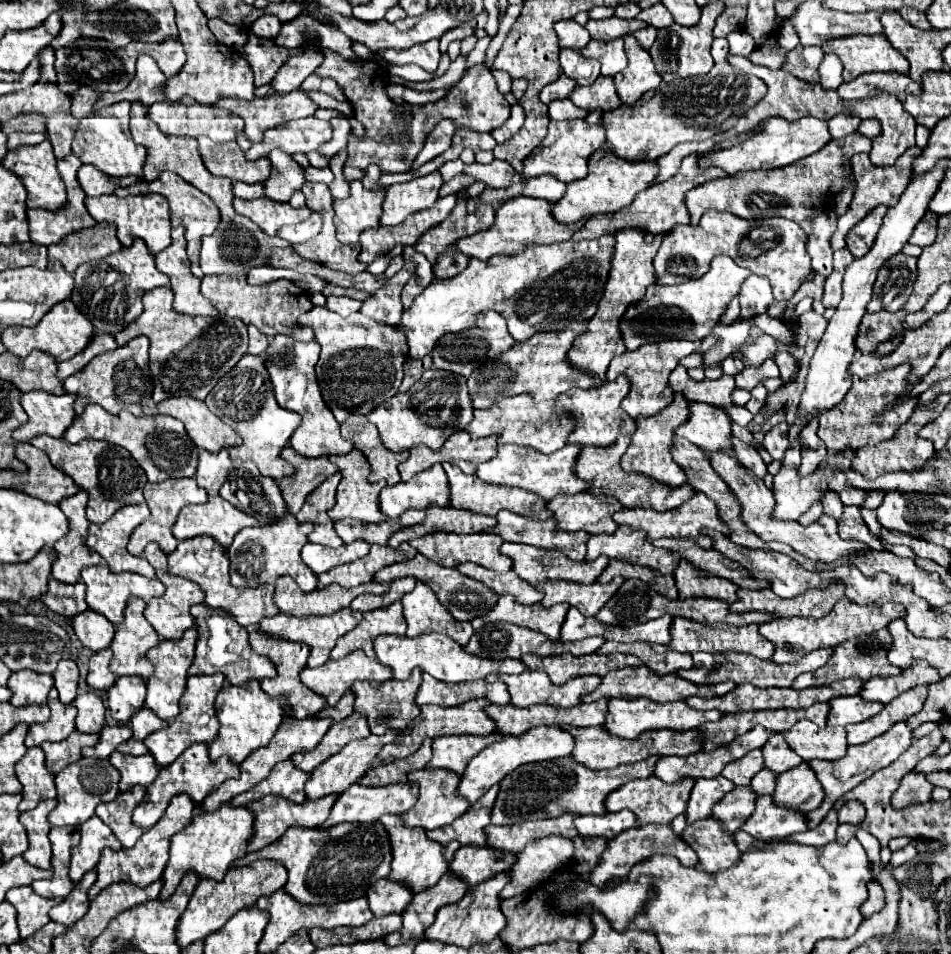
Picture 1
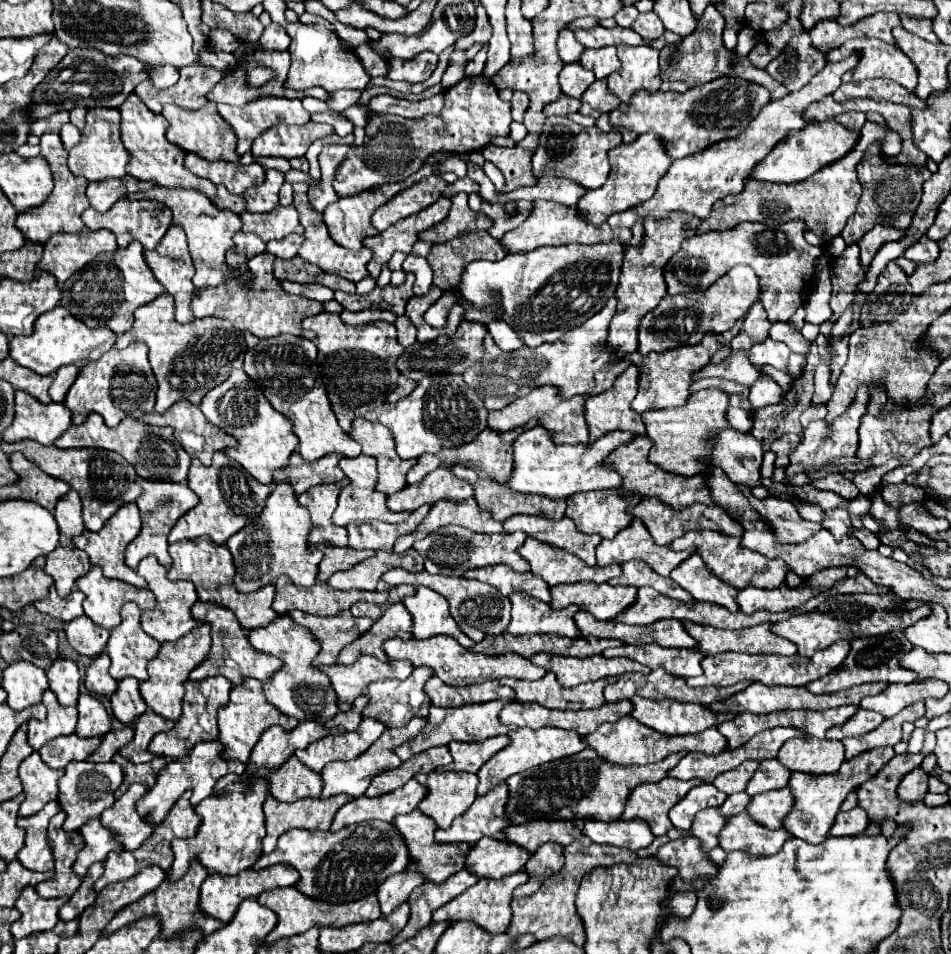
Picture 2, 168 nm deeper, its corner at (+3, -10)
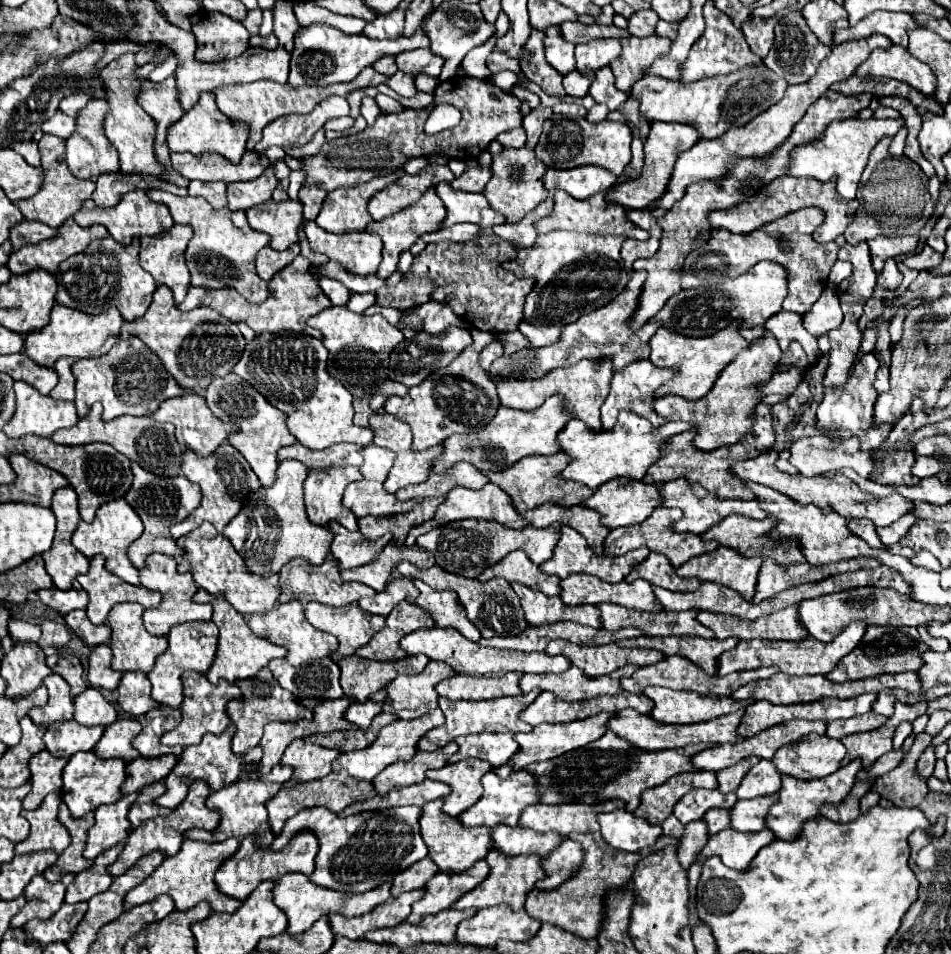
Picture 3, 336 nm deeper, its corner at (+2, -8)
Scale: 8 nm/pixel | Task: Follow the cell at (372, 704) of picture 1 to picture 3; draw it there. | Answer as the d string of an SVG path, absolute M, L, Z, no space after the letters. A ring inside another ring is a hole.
M430 660L420 674L394 678L386 686L388 696L382 706L382 712L394 714L402 720L412 720L436 710L438 694L434 686L450 676L452 676L452 668L448 664Z

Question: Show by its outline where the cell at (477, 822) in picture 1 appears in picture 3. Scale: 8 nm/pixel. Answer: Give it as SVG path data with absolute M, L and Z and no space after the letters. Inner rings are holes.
M524 770L512 772L506 780L500 780L494 772L488 772L482 778L482 786L484 786L484 794L482 794L480 802L476 802L474 806L470 806L466 812L462 812L458 816L458 820L464 828L474 828L474 826L494 828L494 826L500 826L500 824L514 828L522 810L536 802L536 788L534 788L536 782L534 782L532 774L524 774Z

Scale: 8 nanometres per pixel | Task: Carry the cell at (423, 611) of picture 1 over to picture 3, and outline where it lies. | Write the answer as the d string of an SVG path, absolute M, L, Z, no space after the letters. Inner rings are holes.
M420 580L414 584L420 590L420 596L412 602L416 606L424 608L426 612L430 612L434 626L456 628L464 638L468 638L472 642L478 642L482 638L480 632L476 630L476 626L466 618L464 608L460 606L460 602L452 590L434 590Z

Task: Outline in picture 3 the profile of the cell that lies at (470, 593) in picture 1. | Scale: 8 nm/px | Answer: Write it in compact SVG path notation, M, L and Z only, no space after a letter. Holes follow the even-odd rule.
M400 562L396 566L396 570L402 576L408 576L412 580L422 580L424 584L432 586L432 588L444 588L444 590L454 590L458 594L458 600L462 602L468 620L472 620L472 624L480 630L482 638L492 638L492 636L516 636L520 632L524 632L528 628L528 622L524 622L524 612L520 610L520 600L516 598L516 592L512 590L512 586L508 582L504 582L502 578L492 578L488 582L478 582L478 580L470 580L464 576L456 576L456 574L448 574L444 570L440 570L438 566L420 570L416 566L412 566L410 562Z

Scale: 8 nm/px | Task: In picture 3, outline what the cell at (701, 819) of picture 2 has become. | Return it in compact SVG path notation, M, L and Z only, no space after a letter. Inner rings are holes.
M702 818L692 822L692 824L686 824L686 832L684 832L680 846L678 846L678 858L680 858L684 868L688 868L698 858L698 854L706 846L708 838L710 838L708 826Z

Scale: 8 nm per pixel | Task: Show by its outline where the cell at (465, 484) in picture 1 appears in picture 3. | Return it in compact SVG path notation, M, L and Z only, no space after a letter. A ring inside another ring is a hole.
M558 452L552 456L522 458L520 462L516 462L516 466L510 466L498 472L484 472L484 476L496 486L500 486L512 498L516 512L524 514L526 510L534 510L546 502L558 504L562 508L570 508L584 502L588 496L592 496L594 490L588 490L588 486L580 486L578 482L552 482L552 474L556 474L556 470L562 470L562 468L564 468L564 454Z

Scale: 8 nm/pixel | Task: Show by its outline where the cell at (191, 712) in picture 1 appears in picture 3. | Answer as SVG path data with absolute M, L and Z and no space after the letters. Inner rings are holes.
M186 672L182 676L182 684L184 684L184 702L180 706L182 722L174 730L170 730L162 736L162 744L186 748L190 744L198 744L206 732L212 732L218 736L226 730L226 726L230 724L230 720L226 716L226 704L234 698L240 698L240 688L226 680L220 680L220 684L214 686L200 672Z

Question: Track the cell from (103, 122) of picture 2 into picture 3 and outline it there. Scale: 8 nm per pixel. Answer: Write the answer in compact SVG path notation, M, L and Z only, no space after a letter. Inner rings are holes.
M90 100L78 114L78 128L76 132L66 140L66 162L70 172L76 178L82 180L96 180L100 174L120 172L120 160L116 148L108 142L104 134L104 118L108 114L108 102L106 100Z

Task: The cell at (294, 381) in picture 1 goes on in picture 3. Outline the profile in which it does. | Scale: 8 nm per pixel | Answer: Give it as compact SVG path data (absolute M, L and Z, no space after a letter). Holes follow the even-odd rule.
M264 332L246 344L234 372L256 386L272 406L290 410L286 426L298 442L310 450L324 450L340 442L368 446L372 442L370 428L352 424L352 394L326 372L328 352L318 338L292 332Z

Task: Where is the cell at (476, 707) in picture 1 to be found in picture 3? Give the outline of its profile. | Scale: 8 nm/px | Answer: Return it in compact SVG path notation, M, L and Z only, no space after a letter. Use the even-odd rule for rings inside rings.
M534 688L528 694L522 696L508 696L508 698L496 698L483 701L452 701L448 698L440 698L438 706L446 716L446 724L440 728L432 728L428 734L424 734L418 742L418 750L438 750L442 746L446 746L448 742L452 742L458 736L468 736L468 734L480 734L480 732L528 732L532 730L532 726L520 722L518 714L520 710L524 710L524 706L528 706L536 696L540 694L538 688Z

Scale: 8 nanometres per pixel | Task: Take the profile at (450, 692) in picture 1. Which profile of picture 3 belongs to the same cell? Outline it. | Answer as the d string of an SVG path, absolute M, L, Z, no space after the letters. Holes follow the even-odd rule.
M508 672L500 678L484 678L484 676L452 676L452 678L446 678L442 682L436 684L436 692L442 696L442 698L450 698L450 700L490 700L490 698L502 698L502 696L516 696L516 694L522 694L518 692L520 686L518 686L518 680L520 680L522 672Z

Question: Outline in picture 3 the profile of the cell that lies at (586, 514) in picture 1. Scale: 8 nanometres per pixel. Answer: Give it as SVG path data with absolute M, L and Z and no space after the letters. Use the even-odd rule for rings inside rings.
M614 478L612 482L600 486L586 502L582 502L582 506L596 510L602 516L600 524L606 526L608 530L620 526L632 526L644 522L644 518L648 518L648 514L652 514L652 510L660 506L660 502L656 502L656 490L658 490L656 484L644 484L640 480L628 480L628 478Z

